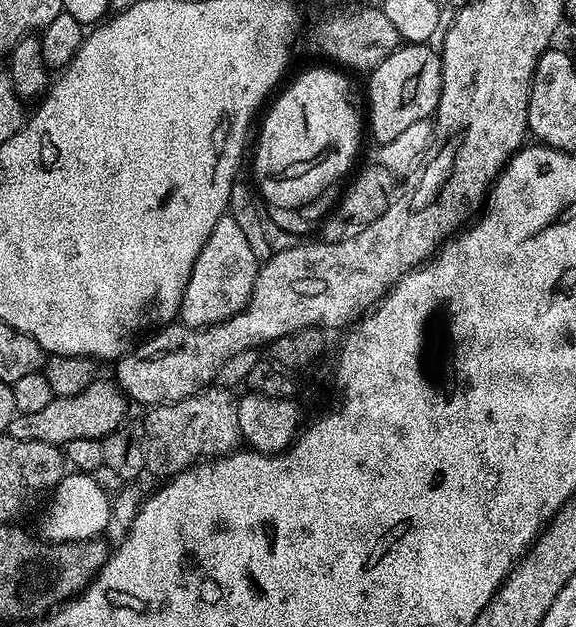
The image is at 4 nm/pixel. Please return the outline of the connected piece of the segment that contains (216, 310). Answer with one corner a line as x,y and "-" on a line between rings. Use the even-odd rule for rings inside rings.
231,214
222,215
217,225
213,225
213,233
209,233
209,241
205,241
205,249
201,249
201,257
197,257
189,285
185,285
178,318
186,326
200,329
224,323
251,300
259,268
253,249
249,249
249,241
245,241
245,233
241,233
241,225
237,225

